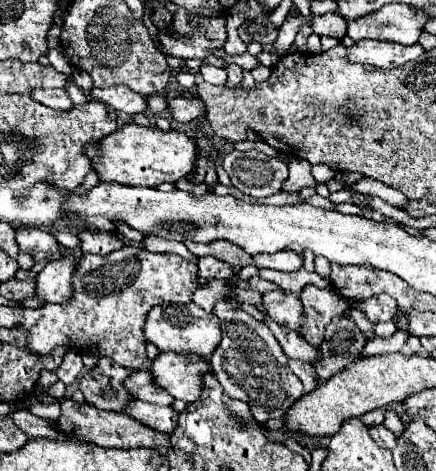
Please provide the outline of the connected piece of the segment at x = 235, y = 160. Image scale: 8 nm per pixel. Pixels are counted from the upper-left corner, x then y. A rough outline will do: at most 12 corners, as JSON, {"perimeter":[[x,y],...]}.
{"perimeter":[[258,150],[222,160],[232,186],[252,198],[280,190],[288,166]]}

